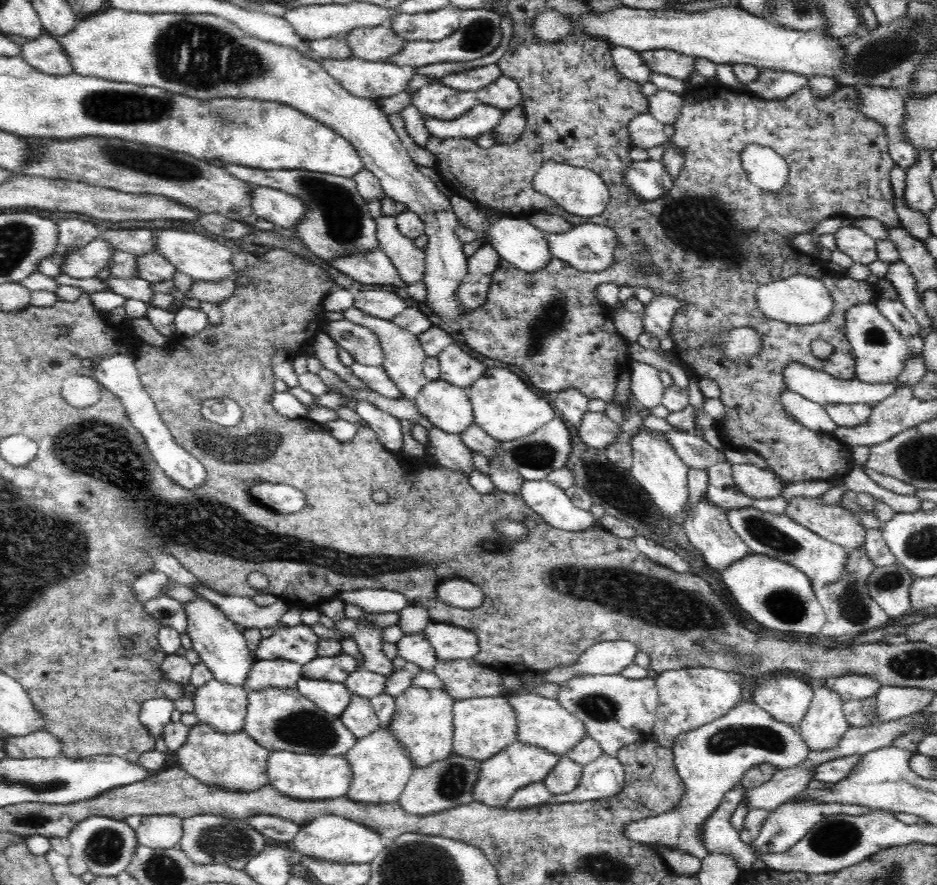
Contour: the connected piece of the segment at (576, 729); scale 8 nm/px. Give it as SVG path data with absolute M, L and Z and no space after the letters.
M538 693L512 694L508 697L518 717L518 741L526 745L536 745L558 756L565 755L585 736L584 723L568 712L558 699L551 699Z

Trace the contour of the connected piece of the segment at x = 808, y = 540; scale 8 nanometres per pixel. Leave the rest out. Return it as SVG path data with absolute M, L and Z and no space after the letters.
M750 506L750 508L726 510L726 516L732 528L748 545L750 554L771 556L795 566L809 578L814 591L840 580L846 560L848 560L848 551L825 538L820 538L804 525L794 522L785 512L784 514L770 514Z

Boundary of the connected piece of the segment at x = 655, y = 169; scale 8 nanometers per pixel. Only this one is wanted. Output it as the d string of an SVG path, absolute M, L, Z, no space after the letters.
M647 157L634 159L632 164L622 172L622 177L632 193L636 193L640 199L646 201L660 198L678 181L672 178L661 160L652 160Z

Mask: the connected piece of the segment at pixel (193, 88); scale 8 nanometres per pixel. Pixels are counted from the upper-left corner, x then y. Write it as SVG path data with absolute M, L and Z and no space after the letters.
M111 8L100 14L92 14L76 24L66 36L56 36L62 49L66 51L74 73L82 76L124 81L140 86L155 86L169 93L188 94L200 100L238 96L238 98L260 99L281 102L322 122L348 139L358 151L365 168L381 180L385 196L407 204L408 210L415 212L424 222L423 234L428 236L424 248L426 270L423 276L426 285L424 304L452 327L457 328L467 313L458 303L456 290L467 275L467 257L462 243L454 232L459 220L453 211L451 200L436 189L436 183L416 169L408 149L404 147L398 133L389 122L389 117L380 110L373 97L359 96L344 89L318 61L304 56L289 46L266 42L244 32L238 25L215 14L182 14L176 12L124 12Z

